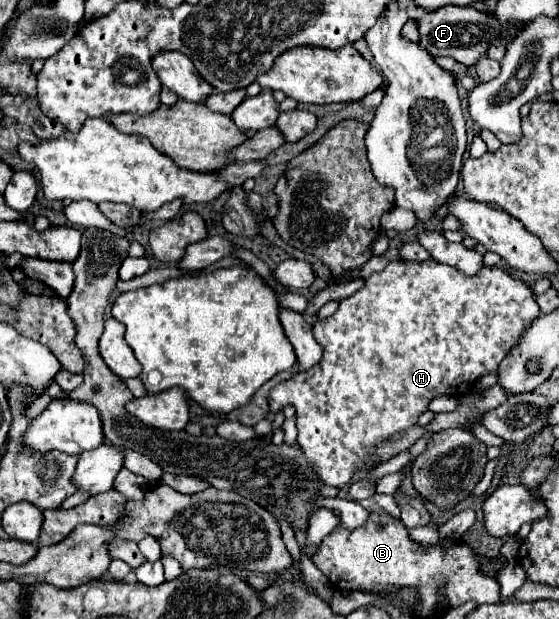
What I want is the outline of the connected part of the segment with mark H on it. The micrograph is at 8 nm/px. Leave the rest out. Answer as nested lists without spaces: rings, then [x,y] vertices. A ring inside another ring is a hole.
[[[432,258],[424,260],[424,262],[408,262],[408,260],[396,260],[390,262],[382,272],[372,274],[366,278],[362,290],[354,292],[352,296],[340,300],[338,310],[320,322],[314,322],[314,338],[316,342],[324,348],[324,356],[320,360],[320,364],[312,366],[306,372],[300,372],[284,382],[280,382],[272,392],[270,392],[270,412],[278,412],[282,410],[286,404],[294,404],[296,408],[296,428],[298,428],[298,444],[304,452],[304,456],[312,462],[316,474],[322,478],[324,484],[334,486],[334,488],[342,488],[348,484],[348,480],[352,478],[352,474],[360,472],[360,470],[372,470],[372,454],[374,448],[388,440],[390,436],[394,436],[396,432],[404,432],[410,426],[414,426],[418,422],[418,416],[422,412],[428,410],[428,402],[434,396],[440,394],[466,394],[466,388],[470,388],[480,376],[496,372],[500,360],[520,342],[522,332],[536,320],[538,316],[538,304],[536,304],[536,296],[532,294],[532,290],[520,282],[510,278],[504,270],[500,268],[488,268],[484,266],[480,274],[476,276],[464,276],[462,272],[456,272],[456,268],[448,268],[446,264],[440,264]]]

